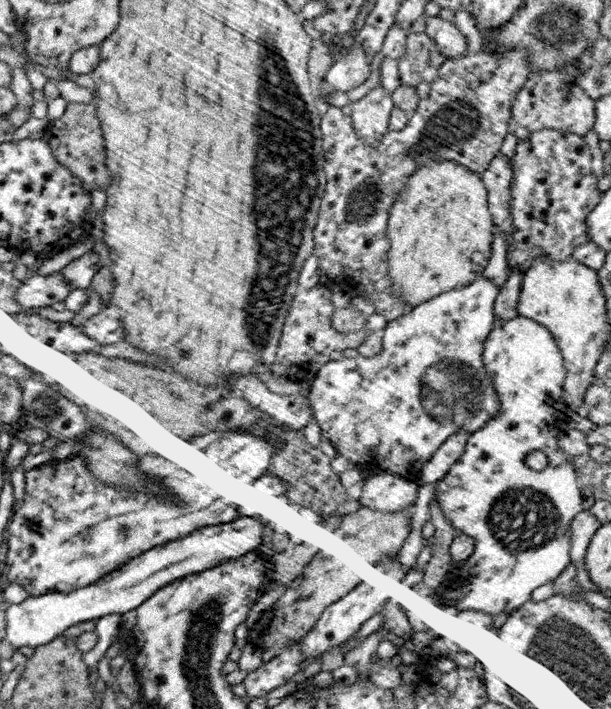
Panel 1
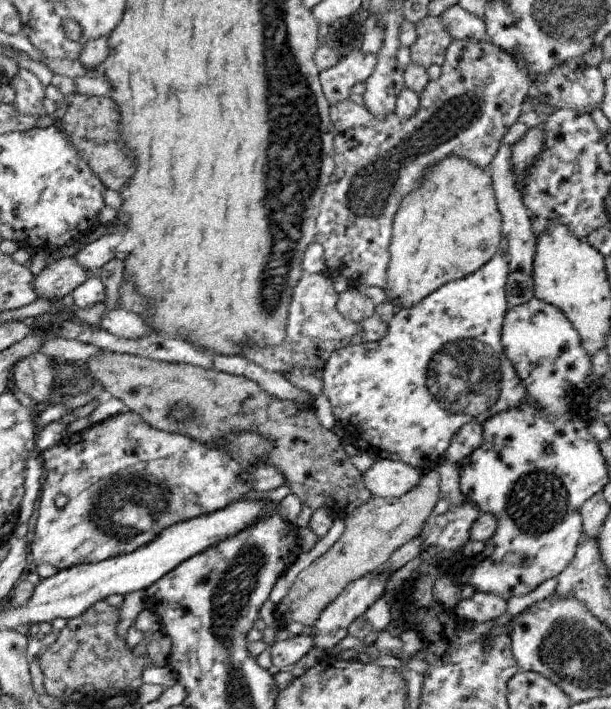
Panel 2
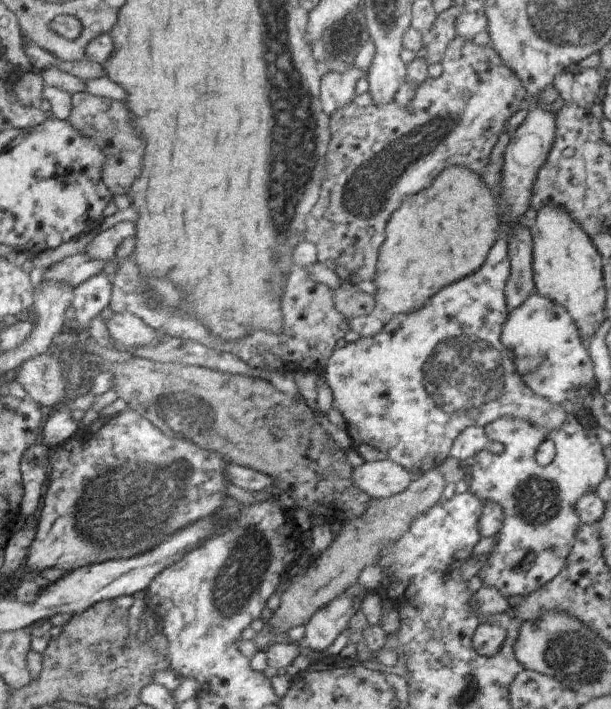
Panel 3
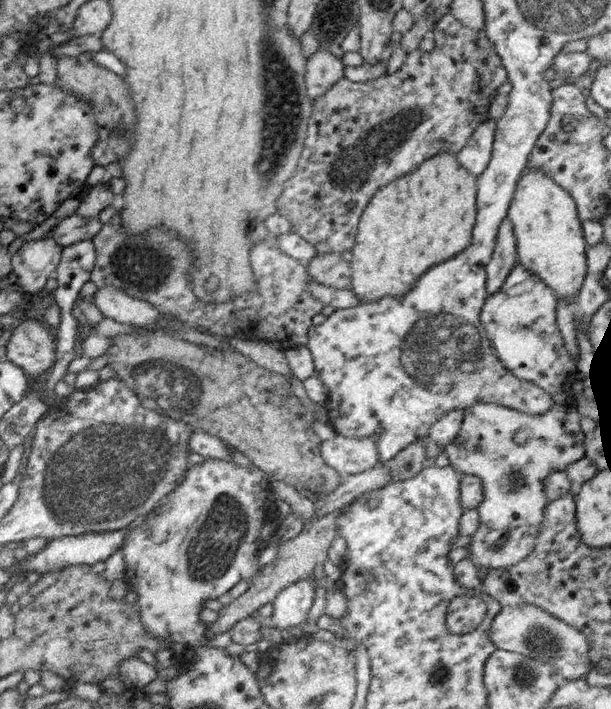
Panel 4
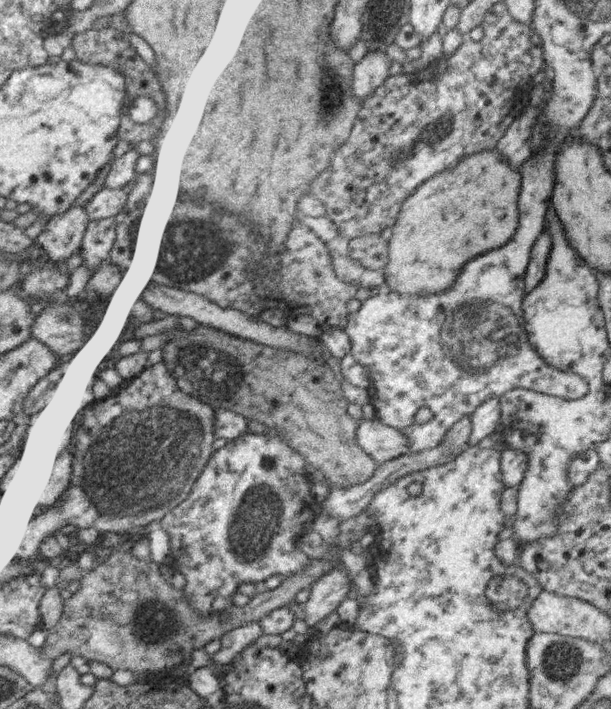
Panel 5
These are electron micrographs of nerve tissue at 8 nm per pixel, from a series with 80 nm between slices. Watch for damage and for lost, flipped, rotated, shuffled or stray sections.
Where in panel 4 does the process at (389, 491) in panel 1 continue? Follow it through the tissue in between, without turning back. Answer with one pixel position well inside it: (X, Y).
(346, 456)

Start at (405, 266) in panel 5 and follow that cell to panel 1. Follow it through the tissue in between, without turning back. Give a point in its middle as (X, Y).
(440, 232)

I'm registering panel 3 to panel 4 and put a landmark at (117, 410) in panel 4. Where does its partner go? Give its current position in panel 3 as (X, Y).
(138, 441)

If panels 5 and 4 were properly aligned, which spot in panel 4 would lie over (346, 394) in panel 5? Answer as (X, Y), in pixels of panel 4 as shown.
(307, 408)

